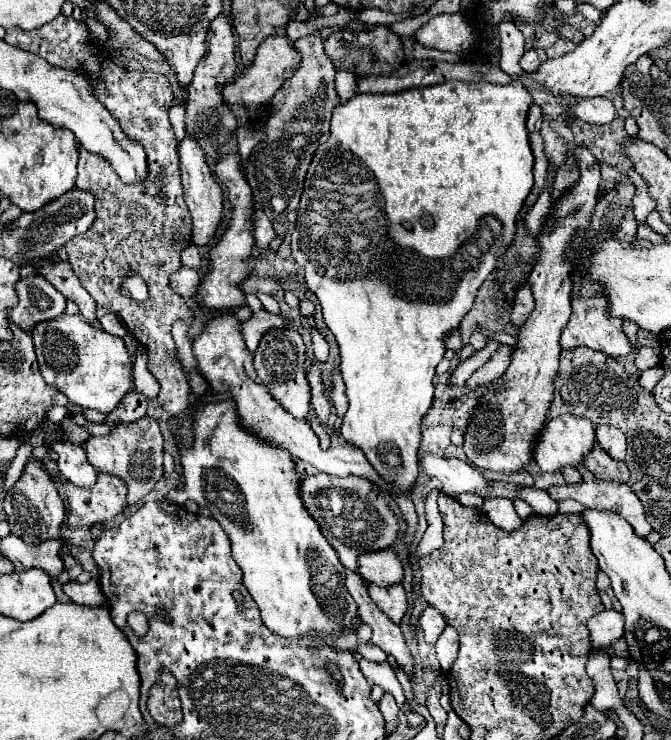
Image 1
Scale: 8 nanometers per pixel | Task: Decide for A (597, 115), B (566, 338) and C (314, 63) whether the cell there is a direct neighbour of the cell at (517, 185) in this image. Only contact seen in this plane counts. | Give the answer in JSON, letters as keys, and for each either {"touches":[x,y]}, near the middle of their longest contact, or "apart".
{"A":"apart","B":"apart","C":{"touches":[321,143]}}

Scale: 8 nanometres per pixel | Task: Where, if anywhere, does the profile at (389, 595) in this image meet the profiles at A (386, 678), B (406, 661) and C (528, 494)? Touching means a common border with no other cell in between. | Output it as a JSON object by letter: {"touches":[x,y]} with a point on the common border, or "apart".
{"A":"apart","B":{"touches":[379,607]},"C":"apart"}

